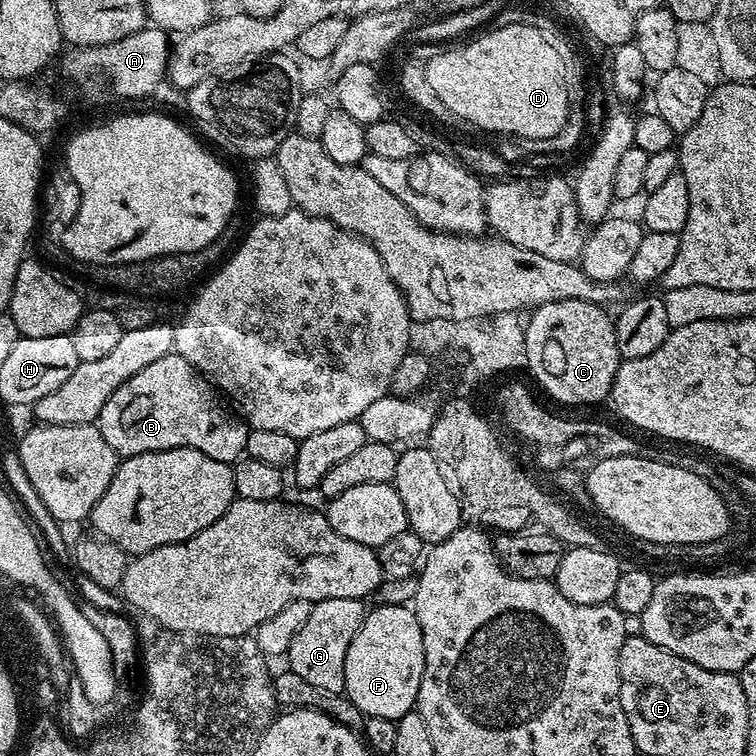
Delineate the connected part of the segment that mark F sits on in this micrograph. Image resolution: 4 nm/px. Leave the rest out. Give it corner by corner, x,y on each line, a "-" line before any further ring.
382,604
373,609
346,650
344,692
365,716
398,721
415,709
418,686
422,686
422,626
418,626
415,611
403,604

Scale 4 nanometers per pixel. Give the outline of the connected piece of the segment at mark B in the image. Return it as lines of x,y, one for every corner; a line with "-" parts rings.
175,350
166,358
158,358
158,362
150,362
146,370
138,370
134,378
122,382
122,386
110,394
106,406
102,406
98,427
102,438
110,442
120,458
193,448
202,450
202,454
218,462
231,465
245,455
244,447
250,431
247,423
225,403
208,377

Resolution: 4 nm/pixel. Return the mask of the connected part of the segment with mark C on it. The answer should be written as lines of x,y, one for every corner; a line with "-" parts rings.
563,300
531,309
523,325
527,371
560,404
596,404
612,395
614,374
620,365
613,317
581,300

